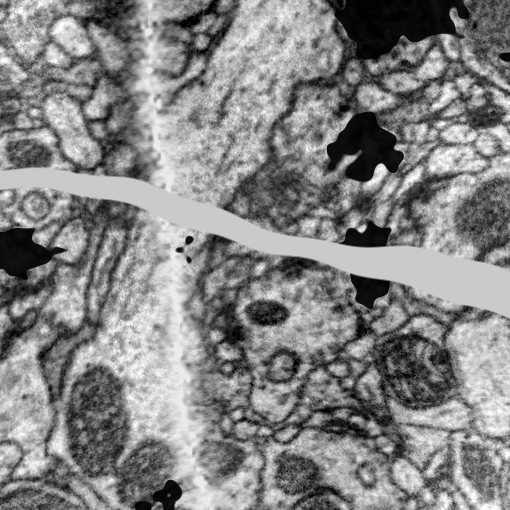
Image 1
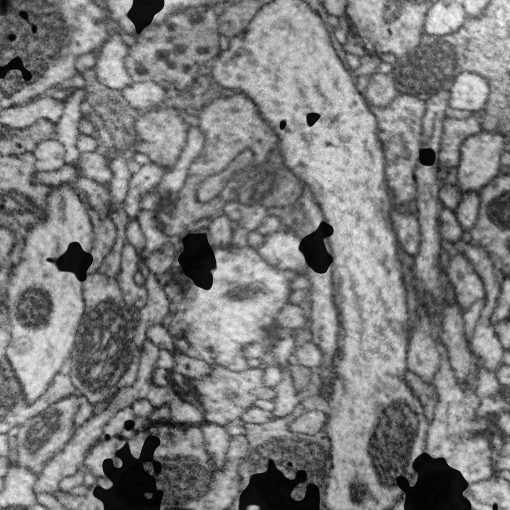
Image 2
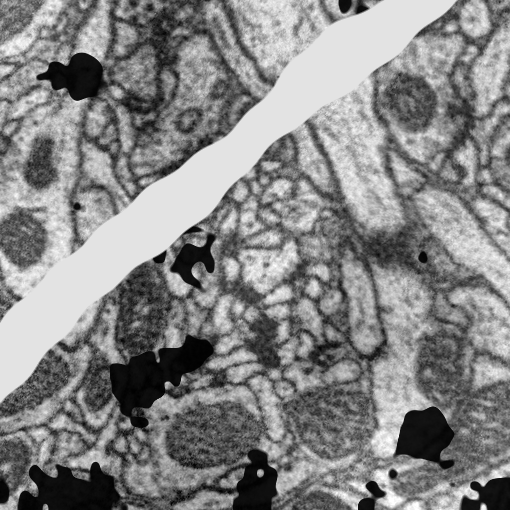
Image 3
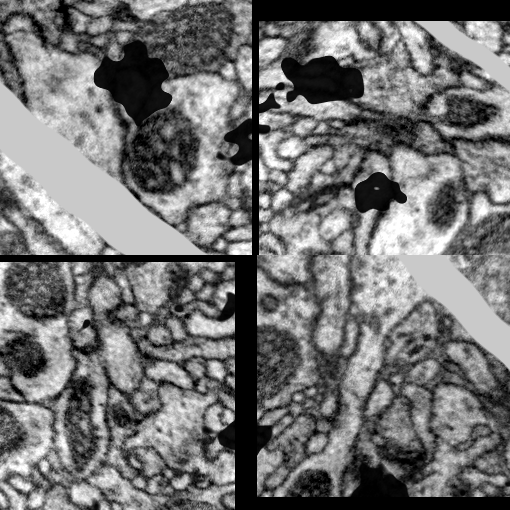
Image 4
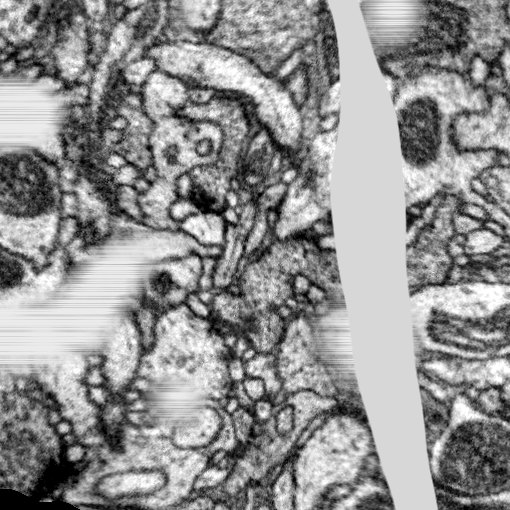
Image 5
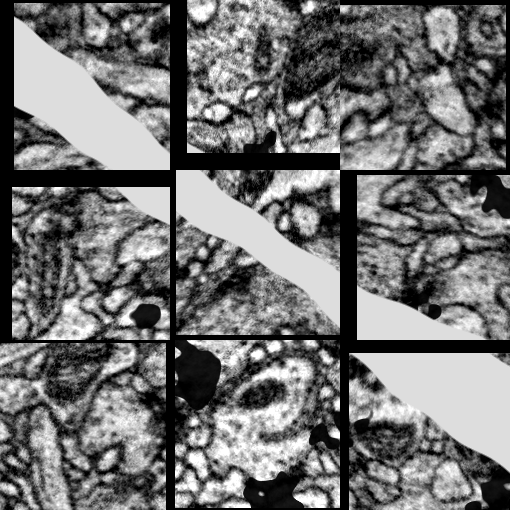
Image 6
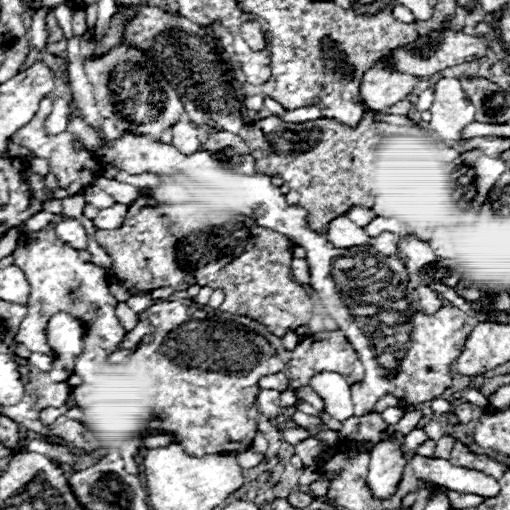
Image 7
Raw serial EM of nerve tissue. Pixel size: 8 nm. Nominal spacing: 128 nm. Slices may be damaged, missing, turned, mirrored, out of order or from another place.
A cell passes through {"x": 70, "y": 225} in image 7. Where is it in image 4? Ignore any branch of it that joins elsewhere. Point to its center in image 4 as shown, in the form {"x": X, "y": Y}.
{"x": 486, "y": 36}

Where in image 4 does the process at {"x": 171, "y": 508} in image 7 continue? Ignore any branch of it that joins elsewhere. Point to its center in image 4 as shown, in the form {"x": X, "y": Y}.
{"x": 428, "y": 213}

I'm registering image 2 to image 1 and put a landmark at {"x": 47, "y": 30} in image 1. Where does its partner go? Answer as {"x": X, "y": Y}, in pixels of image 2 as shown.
{"x": 488, "y": 88}

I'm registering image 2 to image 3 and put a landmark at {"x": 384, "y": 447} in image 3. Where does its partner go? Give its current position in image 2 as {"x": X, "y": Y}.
{"x": 334, "y": 503}

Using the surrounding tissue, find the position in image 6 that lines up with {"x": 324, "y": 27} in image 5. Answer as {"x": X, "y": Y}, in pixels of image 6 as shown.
{"x": 300, "y": 41}

